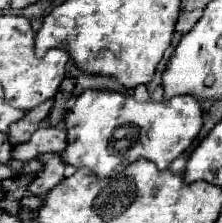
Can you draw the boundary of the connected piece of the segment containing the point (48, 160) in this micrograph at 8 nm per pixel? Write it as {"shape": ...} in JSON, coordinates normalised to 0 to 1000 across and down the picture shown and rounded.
{"shape":[[[189,691],[171,700],[171,717],[198,735],[198,753],[126,825],[126,861],[153,879],[207,879],[261,816],[288,807],[297,735],[261,691]]]}

